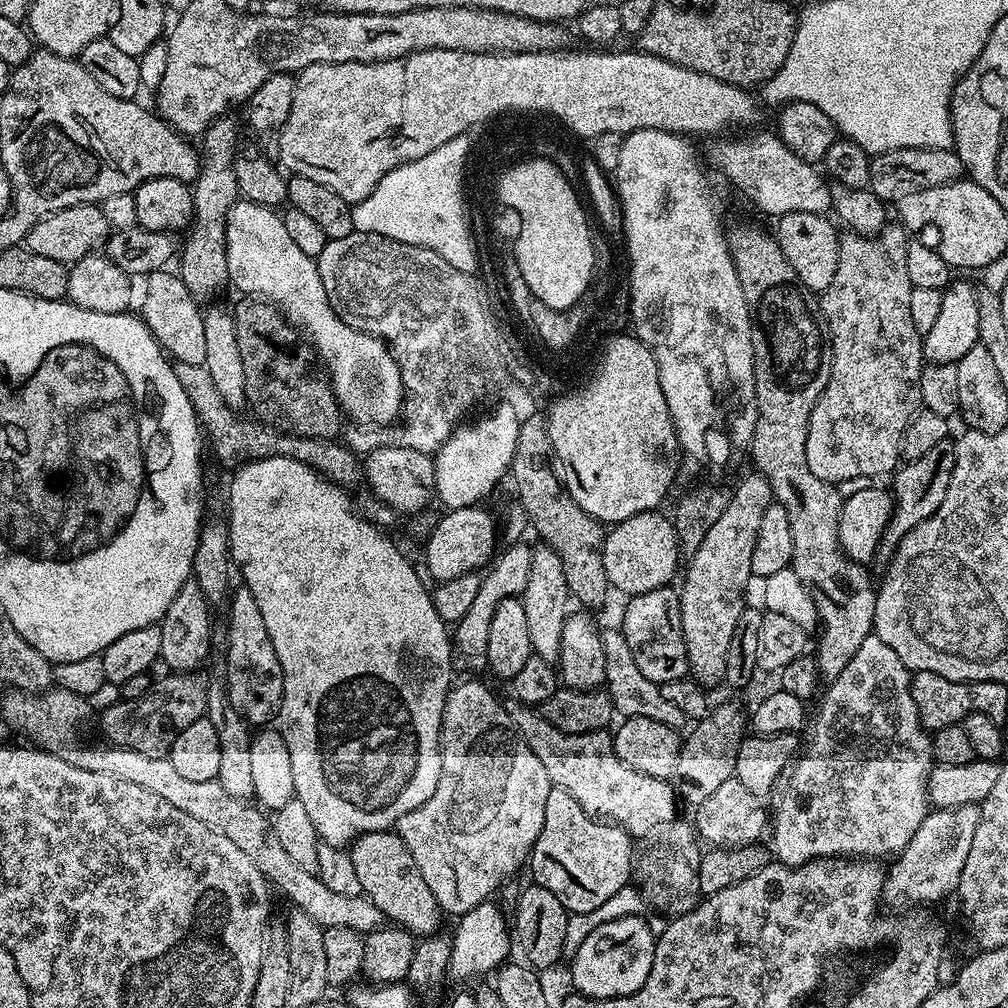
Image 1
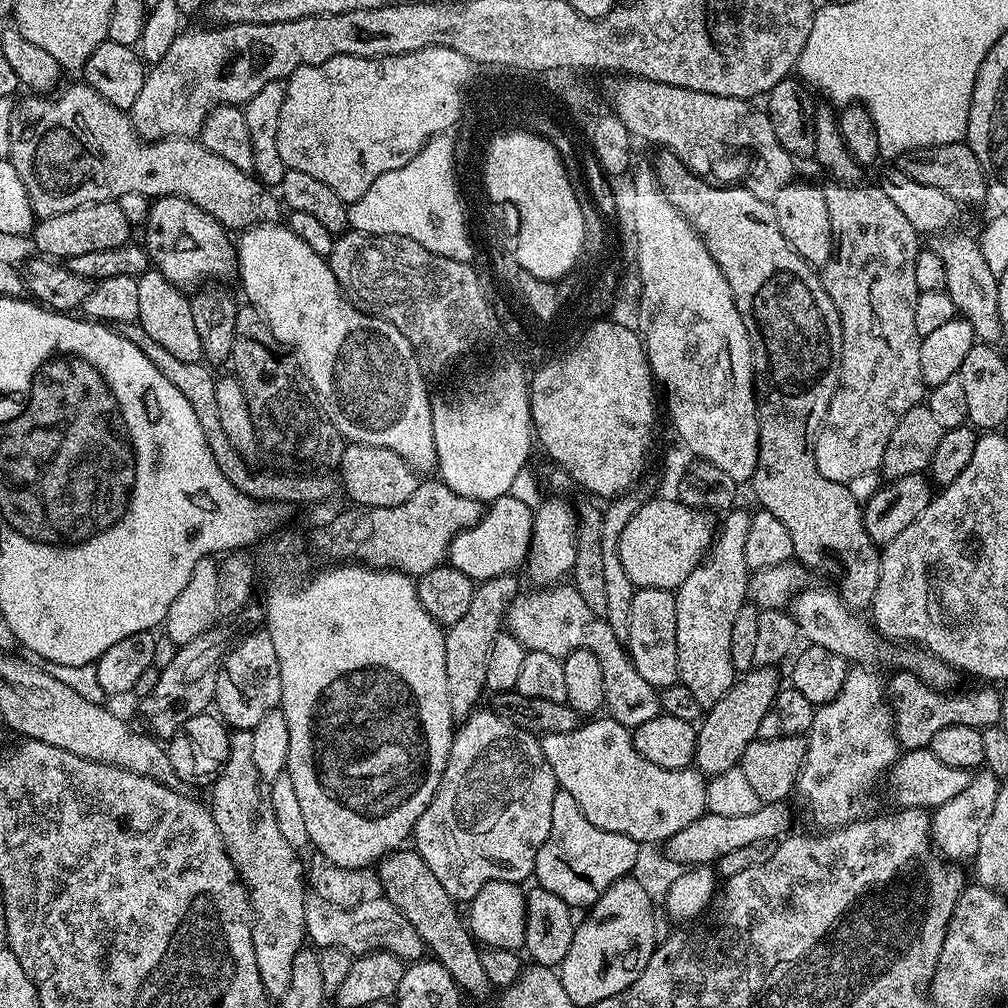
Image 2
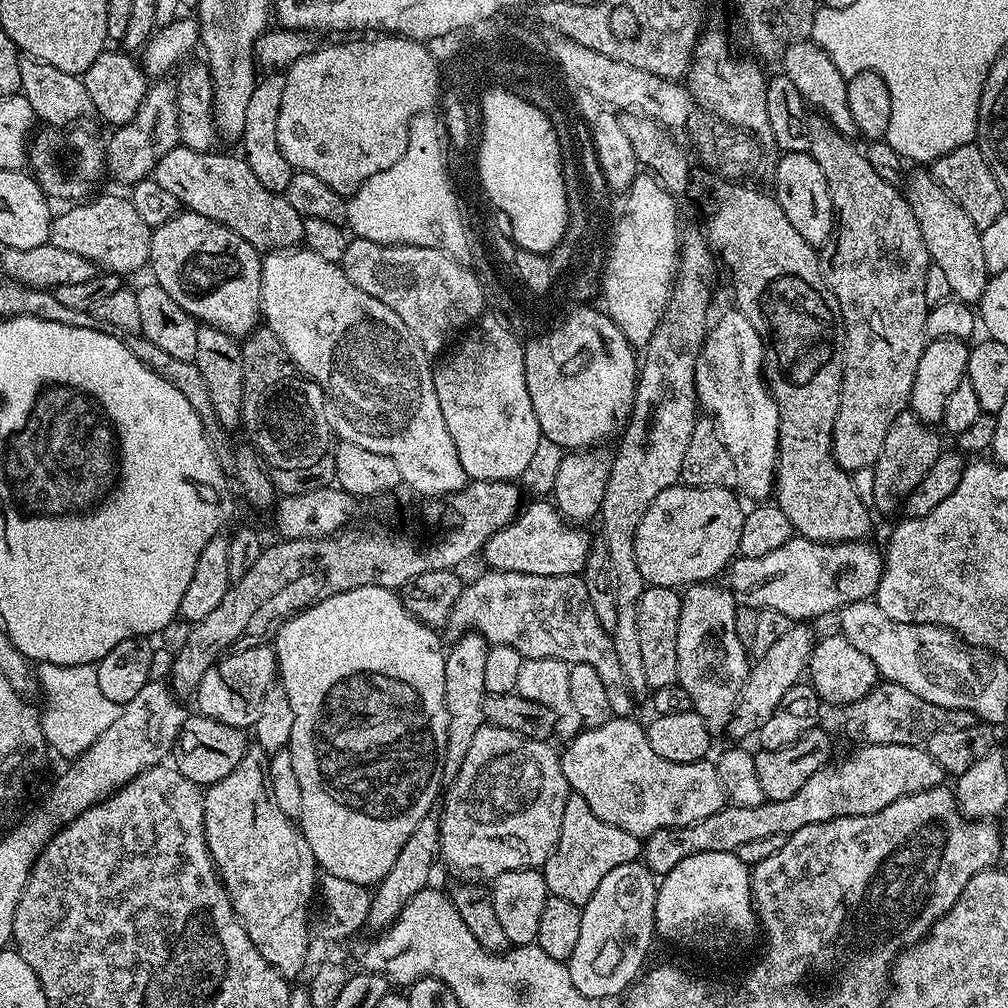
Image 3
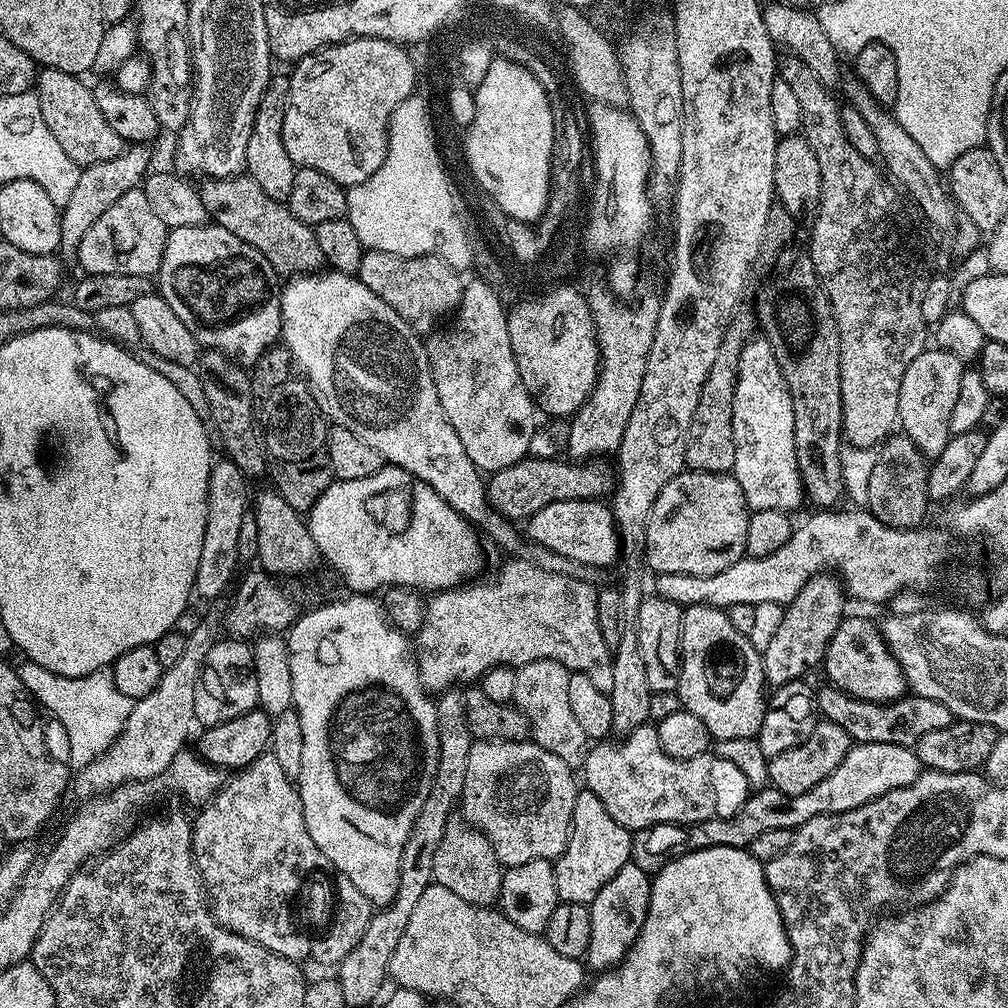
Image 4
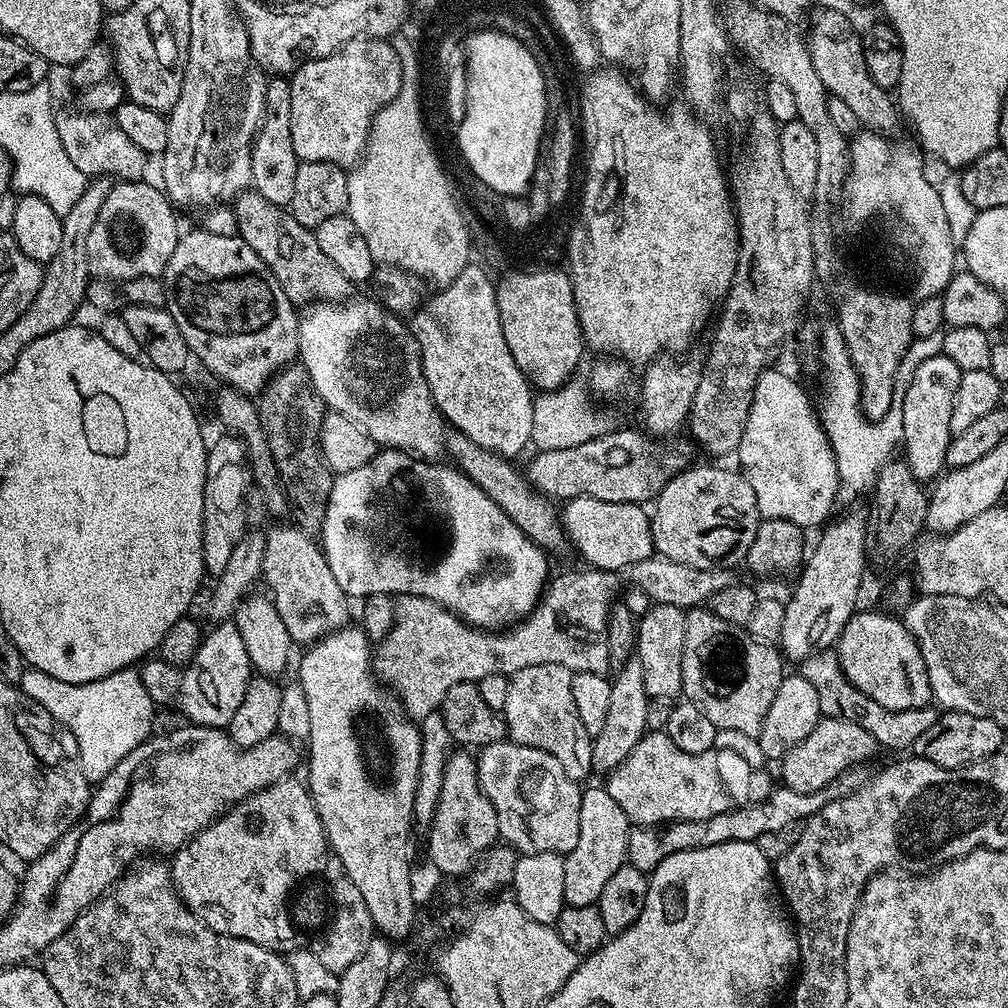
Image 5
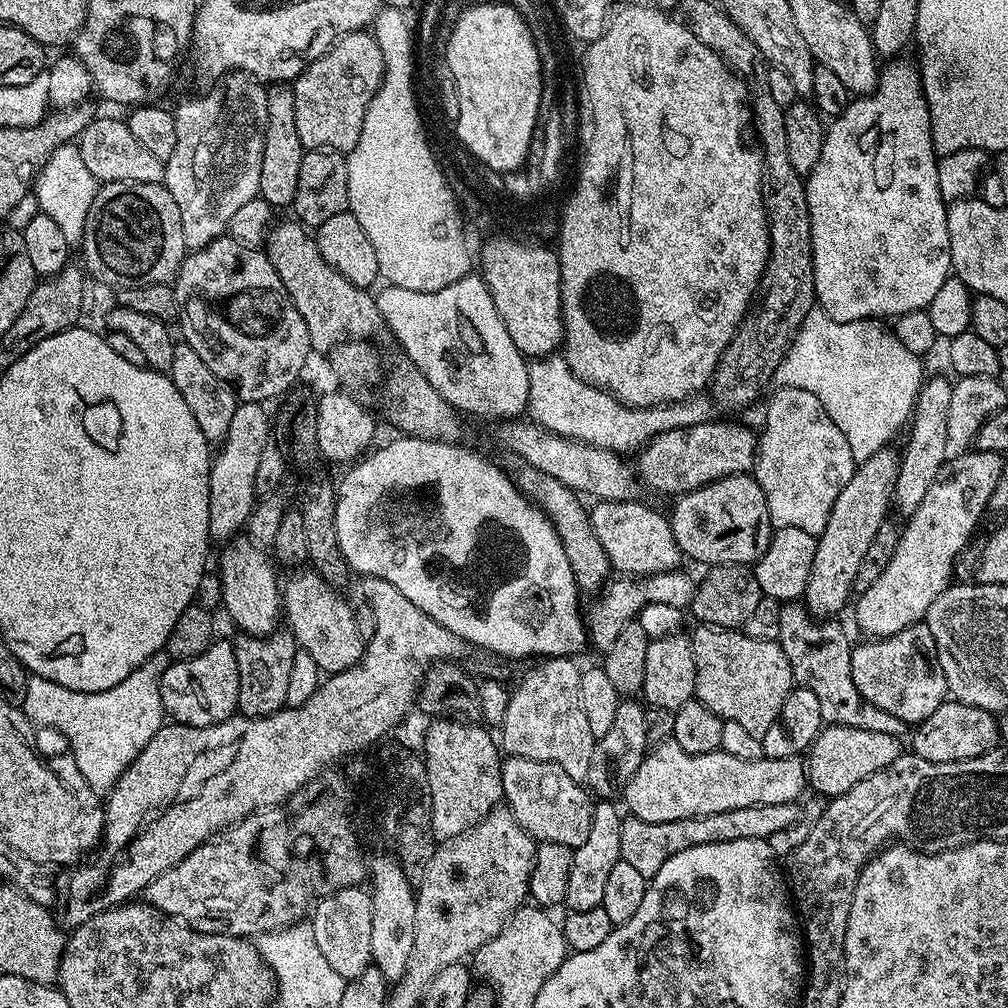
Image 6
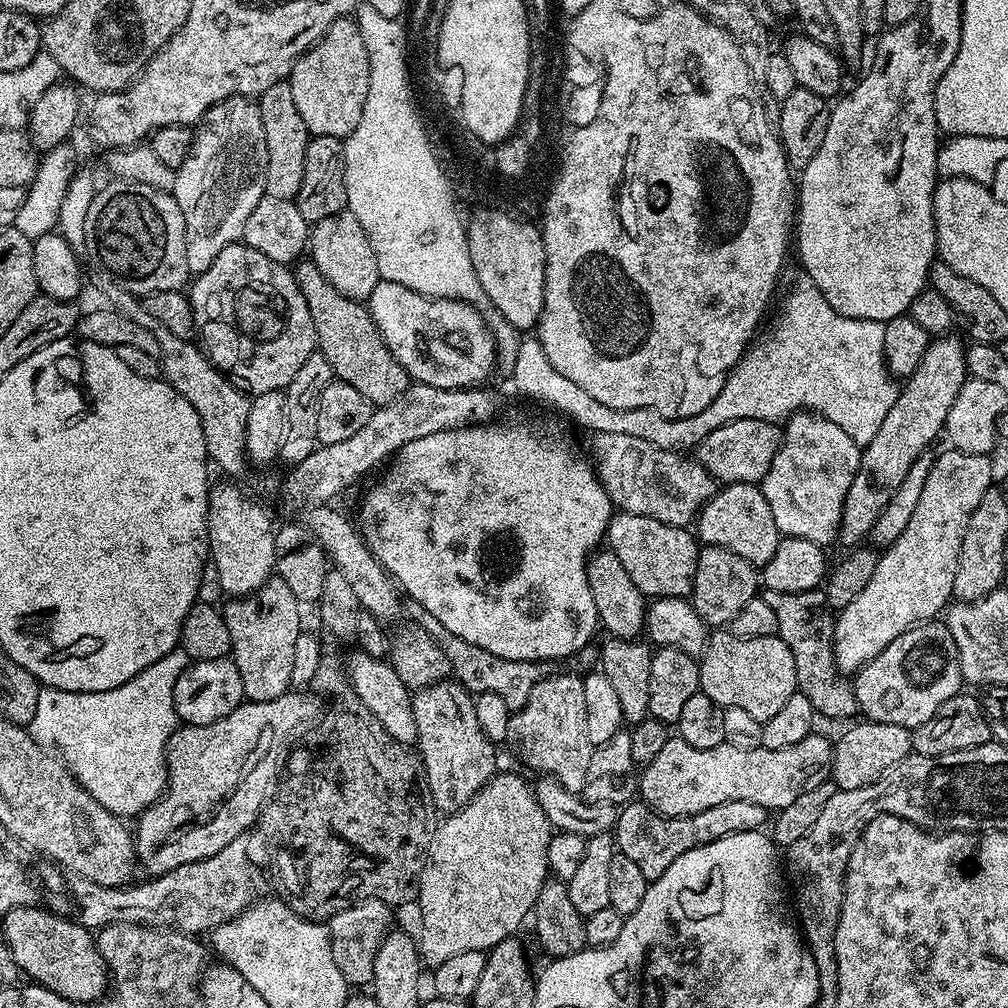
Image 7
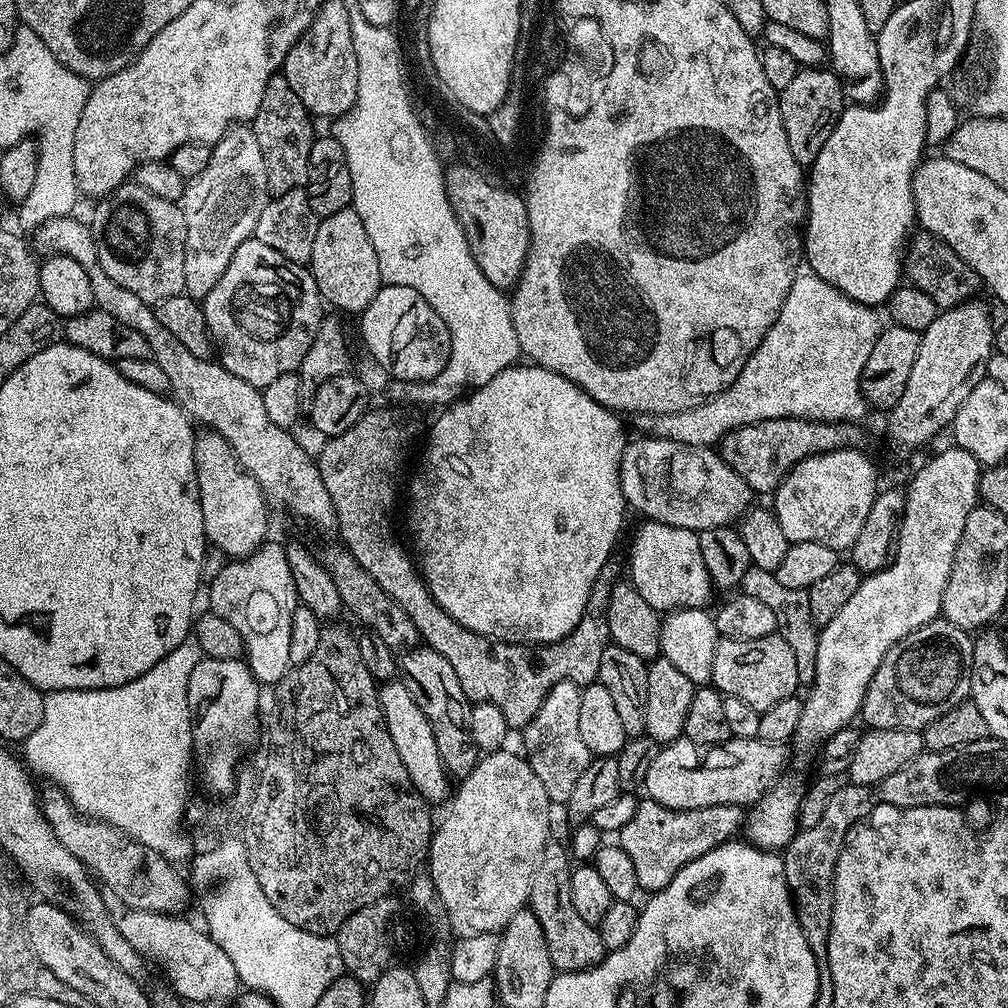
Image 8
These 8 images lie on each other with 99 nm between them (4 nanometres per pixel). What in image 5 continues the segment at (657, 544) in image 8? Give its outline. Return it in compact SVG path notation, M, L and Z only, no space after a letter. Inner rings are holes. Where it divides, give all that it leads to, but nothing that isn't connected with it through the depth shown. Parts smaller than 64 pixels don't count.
M579 496L562 508L562 523L571 547L584 555L585 565L602 572L619 573L631 564L654 555L652 522L649 513L639 504L602 502L598 498Z

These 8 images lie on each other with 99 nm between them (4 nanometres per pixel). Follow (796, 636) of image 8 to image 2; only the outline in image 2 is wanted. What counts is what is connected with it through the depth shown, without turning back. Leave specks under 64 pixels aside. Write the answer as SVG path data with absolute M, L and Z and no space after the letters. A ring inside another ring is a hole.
M900 670L897 676L887 679L886 692L890 697L890 707L894 713L896 739L904 750L927 748L932 743L934 734L946 726L974 726L981 730L1001 723L1002 702L1001 693L995 692L995 687L968 688L964 696L948 696L947 691L931 688L916 673Z

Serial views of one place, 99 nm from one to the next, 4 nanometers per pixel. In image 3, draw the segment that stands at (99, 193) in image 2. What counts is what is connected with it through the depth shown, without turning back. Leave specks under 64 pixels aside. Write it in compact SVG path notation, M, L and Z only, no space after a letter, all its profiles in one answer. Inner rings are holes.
M68 126L54 128L41 127L41 132L31 137L27 151L27 163L31 175L35 176L38 186L53 201L80 202L89 195L88 191L96 184L100 172L105 171L106 157L104 154L105 141L99 140L94 133L84 126ZM177 146L158 162L154 179L170 190L189 212L197 212L238 234L258 250L295 248L304 238L304 217L279 192L266 190L239 155L219 156L216 150L199 152Z

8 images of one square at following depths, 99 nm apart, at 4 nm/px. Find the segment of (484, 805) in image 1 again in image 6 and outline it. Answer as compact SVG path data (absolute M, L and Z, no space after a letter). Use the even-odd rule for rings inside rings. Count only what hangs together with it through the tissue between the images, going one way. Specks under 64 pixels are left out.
M508 756L500 765L503 803L512 817L537 842L558 842L575 850L586 842L594 807L593 797L581 781L572 780L562 766L538 762L534 758Z

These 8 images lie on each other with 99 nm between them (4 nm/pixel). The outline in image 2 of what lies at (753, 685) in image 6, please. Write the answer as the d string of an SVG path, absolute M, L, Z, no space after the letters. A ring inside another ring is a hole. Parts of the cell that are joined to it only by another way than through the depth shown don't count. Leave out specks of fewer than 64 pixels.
M732 510L727 513L728 516L724 521L719 521L718 531L715 533L712 544L708 547L708 551L704 553L704 559L690 574L690 578L686 578L686 582L682 582L680 587L675 589L676 605L678 606L678 670L680 671L680 683L686 686L686 690L694 693L694 698L698 698L701 709L707 710L712 708L719 702L719 700L726 695L730 690L730 686L735 684L738 679L738 673L734 662L730 658L730 629L734 627L734 617L738 614L738 610L749 599L748 594L748 582L750 579L750 573L746 566L746 534L750 530L750 518L752 512L746 510L745 512L736 512Z

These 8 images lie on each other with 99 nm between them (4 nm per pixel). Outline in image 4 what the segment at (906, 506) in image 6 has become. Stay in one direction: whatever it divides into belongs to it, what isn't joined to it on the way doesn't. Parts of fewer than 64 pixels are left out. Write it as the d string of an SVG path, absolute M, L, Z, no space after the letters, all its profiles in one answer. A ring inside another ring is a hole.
M935 346L925 347L924 352L918 354L910 366L906 366L902 390L898 390L898 424L903 435L908 436L924 456L934 458L942 454L946 442L953 435L950 413L954 411L954 401L958 398L958 386L962 386L964 371L965 361Z

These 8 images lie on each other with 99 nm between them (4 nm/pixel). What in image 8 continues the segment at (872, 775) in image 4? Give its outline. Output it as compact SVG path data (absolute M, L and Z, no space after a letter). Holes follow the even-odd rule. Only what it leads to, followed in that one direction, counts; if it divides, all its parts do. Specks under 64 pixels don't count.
M647 798L636 805L634 818L619 833L620 847L630 854L634 870L638 870L638 882L645 893L661 892L694 858L715 852L720 844L727 844L736 831L746 824L746 812L741 805L702 806L698 810L674 810Z

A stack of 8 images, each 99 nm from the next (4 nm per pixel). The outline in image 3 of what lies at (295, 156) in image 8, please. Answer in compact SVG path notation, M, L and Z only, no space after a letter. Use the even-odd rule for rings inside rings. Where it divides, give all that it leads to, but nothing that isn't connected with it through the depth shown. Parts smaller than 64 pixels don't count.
M280 70L269 71L269 76L261 75L254 86L254 94L250 94L250 103L246 105L246 123L242 126L242 134L238 141L239 151L254 170L258 182L266 186L266 190L281 194L290 186L290 178L294 171L292 164L286 162L282 150L278 146L278 110L282 110L282 94L286 91L286 78Z

